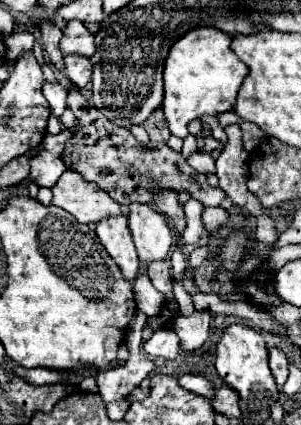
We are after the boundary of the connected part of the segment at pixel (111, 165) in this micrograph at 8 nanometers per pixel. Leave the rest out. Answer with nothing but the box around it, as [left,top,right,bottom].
[65,86,227,206]

